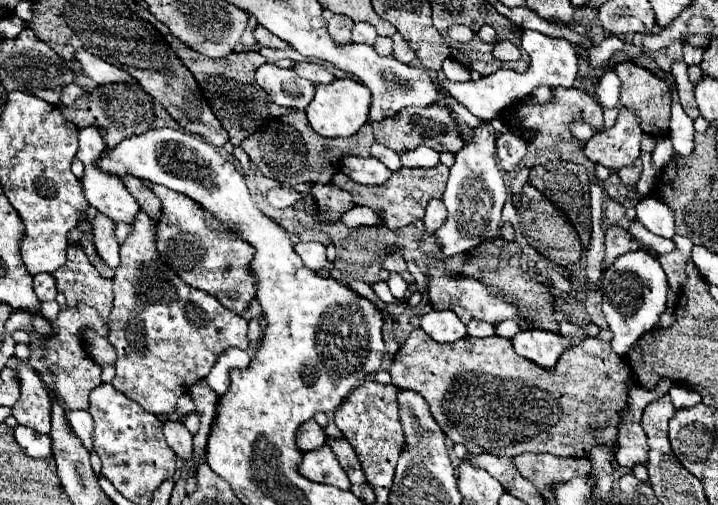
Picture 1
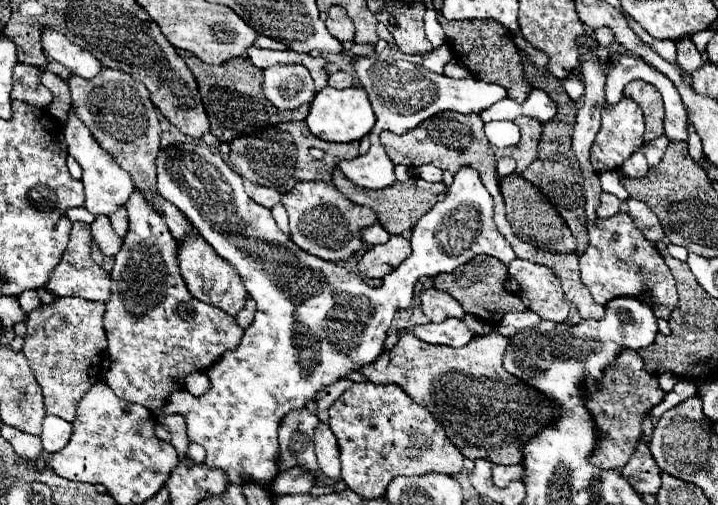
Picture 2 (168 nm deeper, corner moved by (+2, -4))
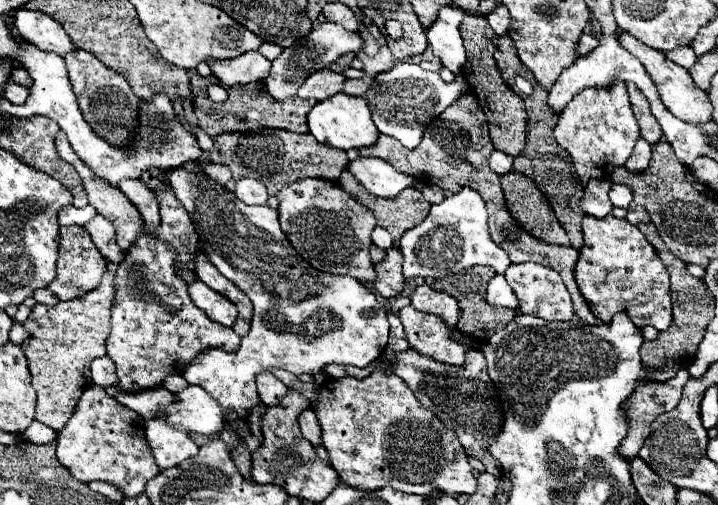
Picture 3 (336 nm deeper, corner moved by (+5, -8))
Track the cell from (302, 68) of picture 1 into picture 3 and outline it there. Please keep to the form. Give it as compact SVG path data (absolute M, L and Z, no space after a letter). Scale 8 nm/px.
M346 80L344 84L344 92L352 94L352 96L364 96L368 92L370 84L366 80Z

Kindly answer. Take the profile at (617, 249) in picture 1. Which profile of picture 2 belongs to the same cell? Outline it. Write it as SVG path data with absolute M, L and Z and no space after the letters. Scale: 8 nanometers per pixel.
M617 214L607 220L597 220L597 224L587 226L589 230L589 246L579 256L581 268L581 282L587 286L595 302L607 304L611 298L617 296L651 296L653 310L657 318L669 318L673 308L677 306L677 290L671 270L663 262L657 248L645 240L645 236L633 226L629 214Z

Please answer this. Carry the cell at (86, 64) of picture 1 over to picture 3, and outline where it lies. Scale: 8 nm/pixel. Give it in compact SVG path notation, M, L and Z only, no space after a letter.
M24 8L16 10L14 26L22 38L26 38L40 50L50 50L60 56L74 50L74 44L64 32L64 28L44 12L34 12Z

